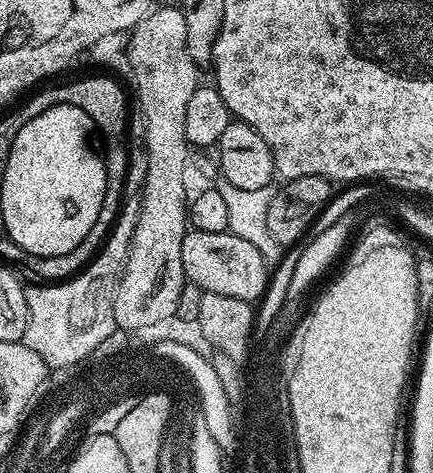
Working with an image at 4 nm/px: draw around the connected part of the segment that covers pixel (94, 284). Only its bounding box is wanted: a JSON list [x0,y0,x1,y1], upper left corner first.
[24,210,137,360]

